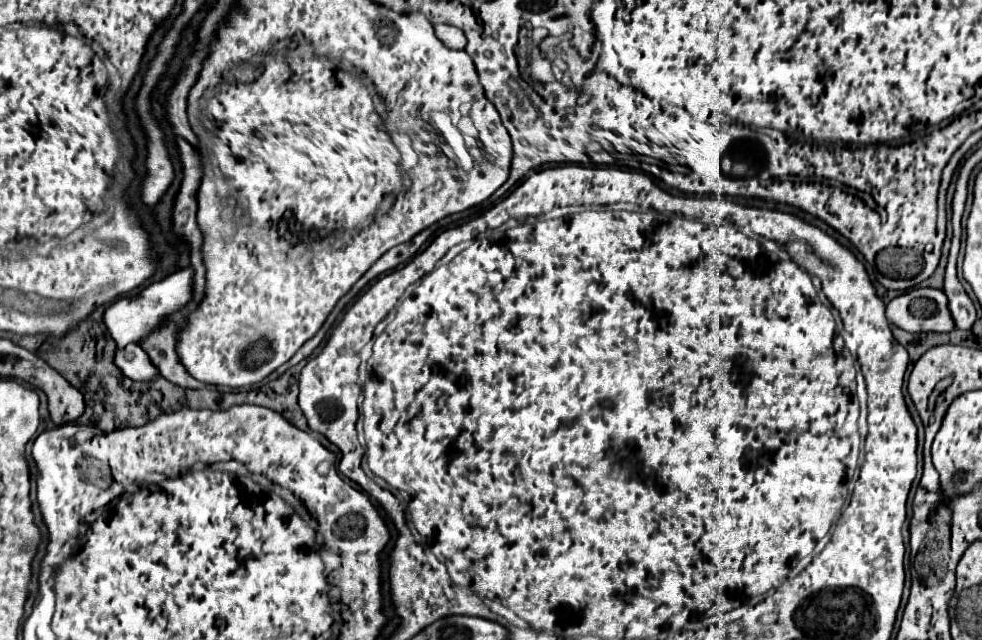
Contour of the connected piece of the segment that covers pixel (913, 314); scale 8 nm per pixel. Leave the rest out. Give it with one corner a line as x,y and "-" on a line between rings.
913,289
887,305
887,319
909,333
949,333
955,329
941,289

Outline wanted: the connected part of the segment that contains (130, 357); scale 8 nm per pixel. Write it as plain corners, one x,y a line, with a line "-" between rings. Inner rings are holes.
127,345
123,349
117,347
115,365
133,381
151,381
157,375
157,369
139,345

